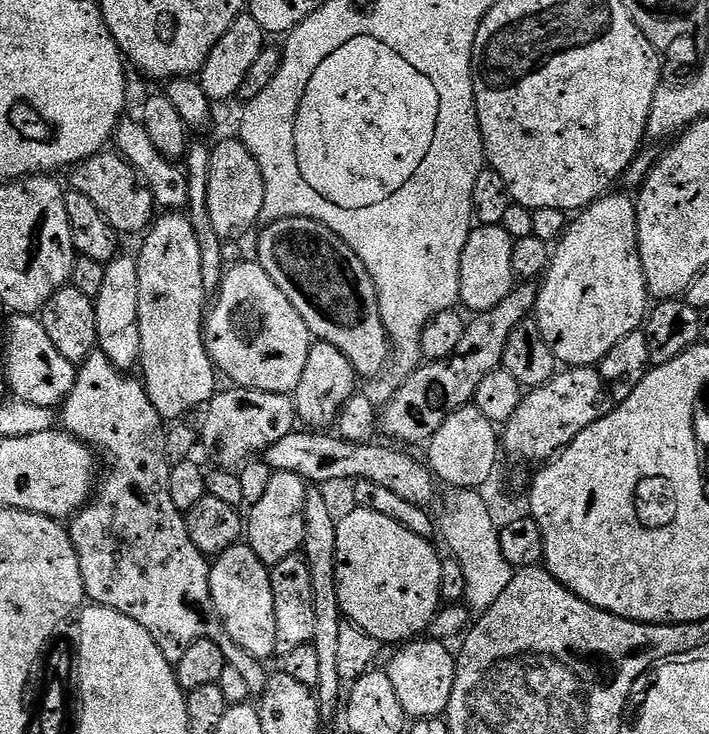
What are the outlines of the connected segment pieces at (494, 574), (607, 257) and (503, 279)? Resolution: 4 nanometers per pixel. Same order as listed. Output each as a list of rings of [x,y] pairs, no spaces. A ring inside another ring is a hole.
[[[472,494],[468,500],[468,508],[456,508],[448,516],[444,524],[444,540],[448,548],[460,559],[460,568],[464,571],[464,592],[468,595],[467,603],[473,609],[487,610],[498,597],[502,590],[510,586],[514,575],[514,567],[503,554],[500,545],[501,529],[498,527],[497,517],[493,509],[480,494]]]
[[[605,194],[600,199],[593,202],[588,208],[583,209],[575,217],[576,220],[568,228],[568,233],[560,240],[560,245],[555,245],[552,254],[552,265],[549,266],[546,275],[543,277],[542,285],[539,287],[536,296],[536,307],[534,309],[534,319],[536,324],[542,330],[542,336],[546,338],[546,342],[550,346],[552,352],[561,365],[571,366],[573,368],[591,368],[599,365],[600,361],[606,358],[606,354],[610,354],[610,350],[614,350],[616,346],[630,333],[637,331],[647,321],[650,315],[650,293],[648,290],[648,279],[644,273],[642,258],[640,257],[640,230],[638,228],[638,218],[636,217],[637,201],[632,200],[628,196],[612,196],[613,194]]]
[[[499,224],[475,227],[462,256],[460,304],[468,307],[472,314],[489,312],[511,294],[516,283],[512,235]]]

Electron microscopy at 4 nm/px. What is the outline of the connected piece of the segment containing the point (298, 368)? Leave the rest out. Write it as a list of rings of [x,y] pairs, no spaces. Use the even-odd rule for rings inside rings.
[[[253,262],[231,268],[223,273],[222,283],[218,289],[220,297],[213,308],[211,305],[206,316],[204,339],[212,354],[213,364],[223,375],[225,372],[232,379],[233,385],[263,392],[295,393],[307,372],[307,362],[314,343],[312,331],[263,264]]]

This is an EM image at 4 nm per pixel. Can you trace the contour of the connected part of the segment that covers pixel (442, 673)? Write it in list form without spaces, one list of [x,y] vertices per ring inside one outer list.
[[[417,638],[411,642],[405,643],[399,649],[400,652],[392,661],[386,665],[386,671],[390,682],[394,682],[394,688],[398,698],[404,707],[404,715],[408,718],[423,718],[425,716],[443,717],[448,711],[450,694],[454,690],[454,678],[456,677],[457,657],[448,649],[447,643],[431,638]]]

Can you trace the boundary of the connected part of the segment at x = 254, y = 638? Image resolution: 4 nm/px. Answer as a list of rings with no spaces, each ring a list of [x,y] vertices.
[[[241,542],[211,561],[210,594],[227,638],[256,660],[276,656],[276,610],[272,574],[257,549]]]

